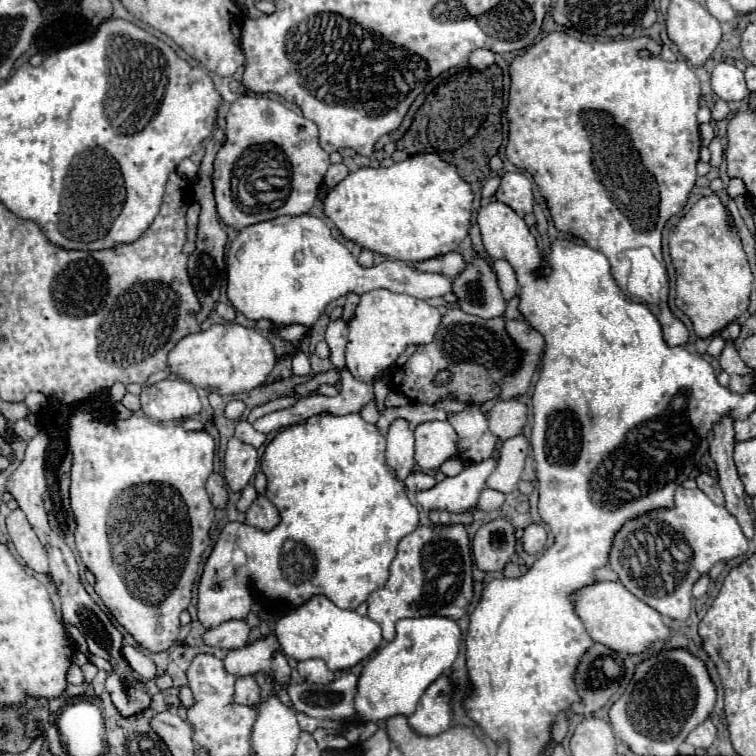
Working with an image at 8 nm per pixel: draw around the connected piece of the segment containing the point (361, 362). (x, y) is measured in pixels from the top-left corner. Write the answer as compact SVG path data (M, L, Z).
M371 290L361 296L353 320L349 322L349 338L345 350L345 368L361 382L371 384L381 370L395 364L407 346L431 344L439 328L441 314L425 300L389 290Z

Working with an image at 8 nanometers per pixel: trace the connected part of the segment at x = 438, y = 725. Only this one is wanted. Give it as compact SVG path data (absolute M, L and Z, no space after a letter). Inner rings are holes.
M437 678L421 696L417 710L407 718L409 726L421 736L437 736L451 726L451 680Z

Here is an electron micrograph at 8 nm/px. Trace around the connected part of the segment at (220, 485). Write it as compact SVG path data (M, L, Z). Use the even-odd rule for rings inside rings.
M211 474L207 480L207 494L211 498L211 504L215 508L225 508L229 500L229 490L225 486L225 480L221 474Z

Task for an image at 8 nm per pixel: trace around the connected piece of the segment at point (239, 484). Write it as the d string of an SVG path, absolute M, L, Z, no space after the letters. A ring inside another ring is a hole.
M231 438L227 442L223 466L225 466L225 480L229 488L233 492L241 492L251 480L251 476L255 474L257 450L249 444L243 444L237 438Z

